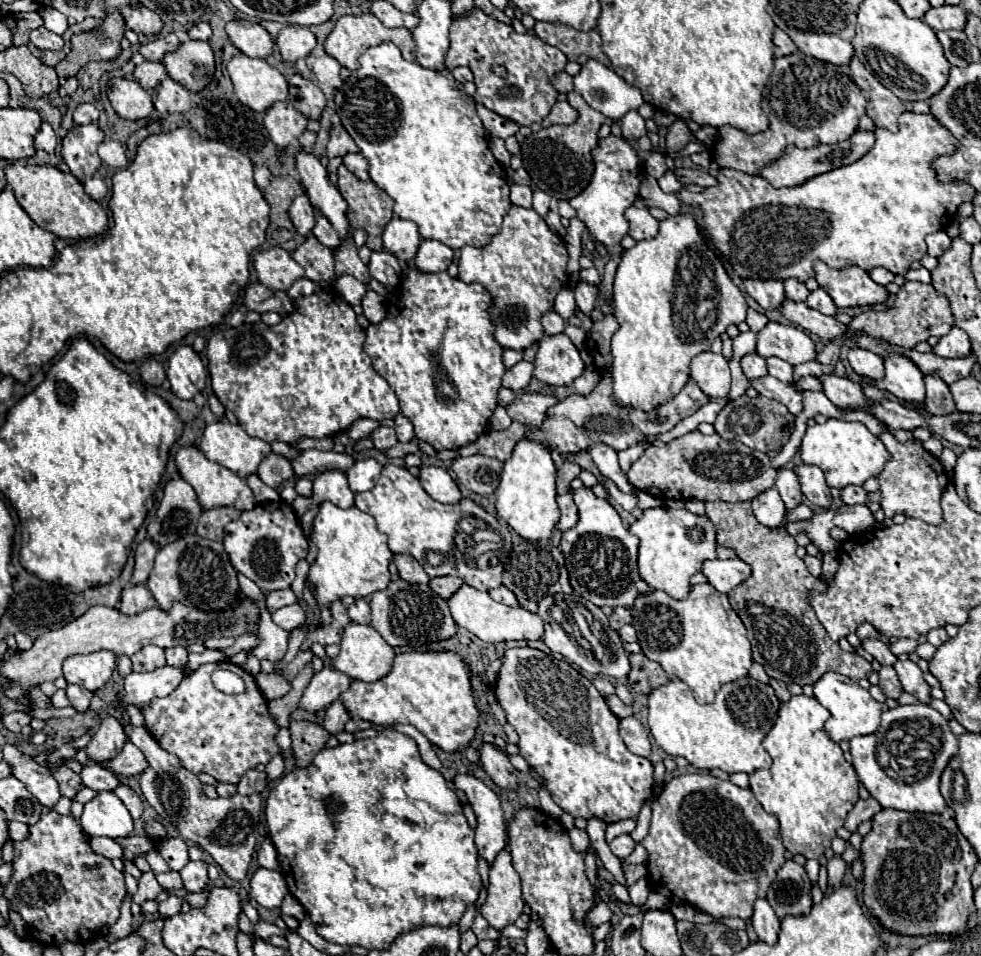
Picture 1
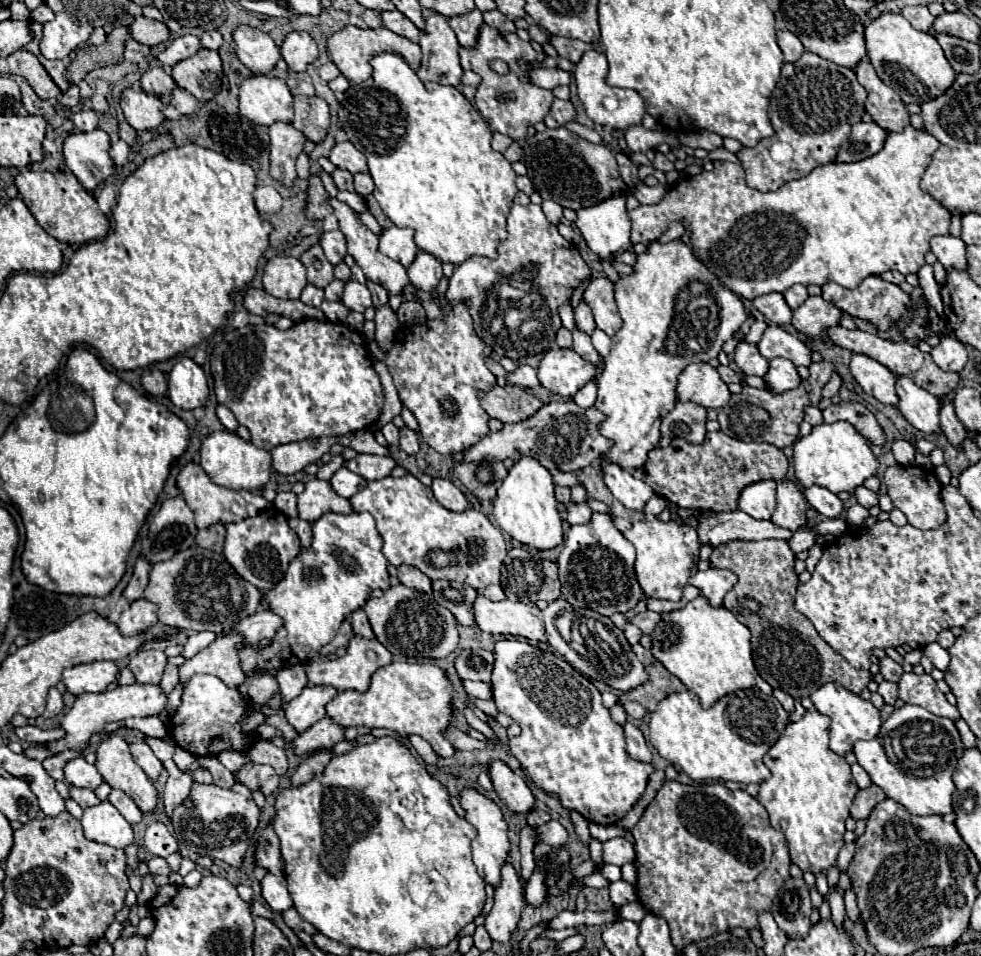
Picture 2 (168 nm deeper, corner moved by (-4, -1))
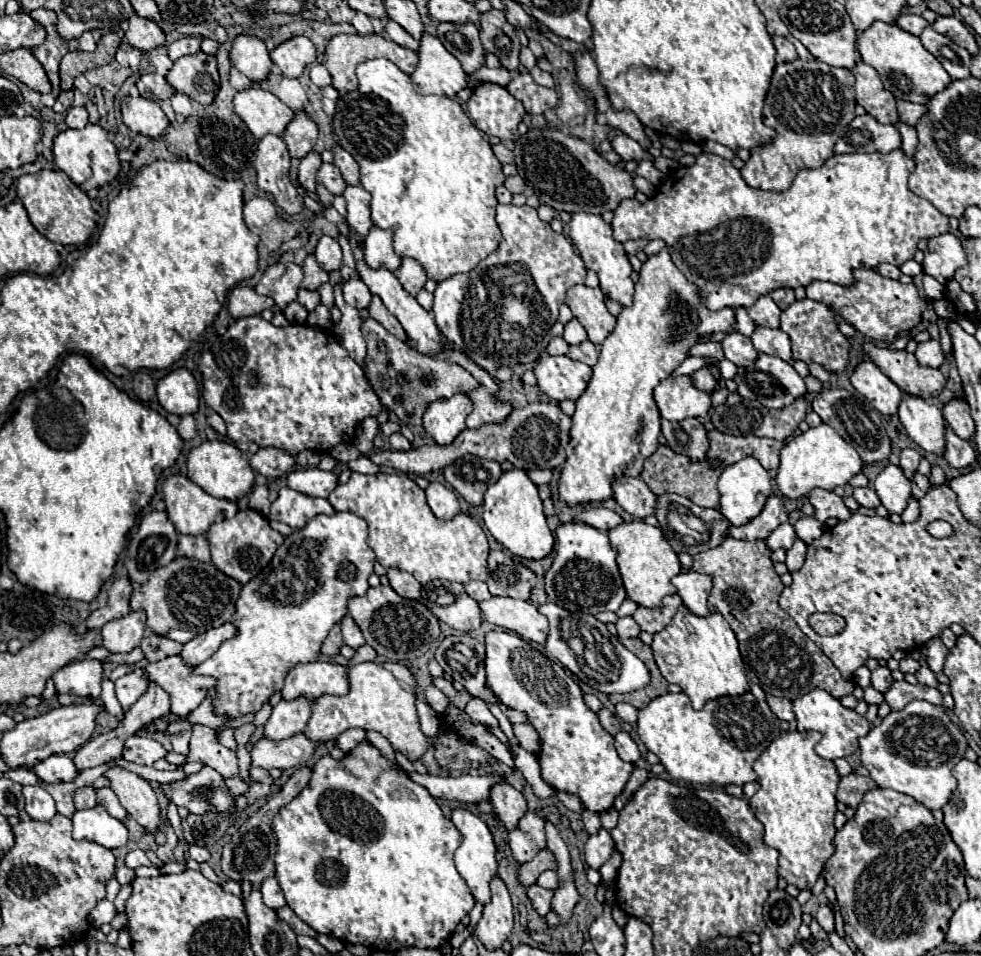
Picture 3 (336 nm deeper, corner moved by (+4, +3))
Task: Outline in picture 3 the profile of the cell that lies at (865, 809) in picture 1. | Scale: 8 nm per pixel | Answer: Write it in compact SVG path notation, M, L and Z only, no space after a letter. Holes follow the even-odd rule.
M846 775L840 779L838 783L838 793L836 799L852 809L856 809L860 805L860 801L864 799L864 795L868 791L876 789L874 781L870 777L862 777L862 775Z

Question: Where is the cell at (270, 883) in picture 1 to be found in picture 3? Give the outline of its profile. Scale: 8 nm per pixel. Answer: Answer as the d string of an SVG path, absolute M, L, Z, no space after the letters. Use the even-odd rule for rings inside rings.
M274 877L264 879L264 883L260 885L260 891L262 891L262 895L264 895L264 903L266 903L268 907L272 907L272 909L280 909L280 907L286 905L284 893L282 893L282 889L280 889L280 885L278 885L278 881L276 881Z

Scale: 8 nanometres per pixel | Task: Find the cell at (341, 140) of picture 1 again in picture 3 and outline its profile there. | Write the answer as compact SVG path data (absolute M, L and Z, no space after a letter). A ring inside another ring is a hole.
M336 147L336 151L334 151L334 165L340 169L340 173L346 179L346 183L350 183L350 185L358 185L360 183L358 181L358 163L342 147Z

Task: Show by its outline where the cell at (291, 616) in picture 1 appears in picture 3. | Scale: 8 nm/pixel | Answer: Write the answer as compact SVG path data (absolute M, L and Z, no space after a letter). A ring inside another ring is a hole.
M230 621L220 625L220 627L214 627L214 629L206 631L206 633L202 633L202 635L194 637L192 641L188 641L184 645L180 657L190 665L200 665L208 657L212 657L224 641L232 639L236 633L238 633L238 627L234 623L230 623Z

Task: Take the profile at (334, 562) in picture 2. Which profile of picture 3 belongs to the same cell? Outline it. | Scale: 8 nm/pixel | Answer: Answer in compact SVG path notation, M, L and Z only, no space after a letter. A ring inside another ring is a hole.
M340 511L332 517L316 515L304 529L288 535L272 561L274 565L268 565L258 577L242 587L234 621L238 625L238 637L222 643L210 659L194 669L194 673L214 675L218 679L216 713L228 715L232 719L238 719L246 713L256 713L274 691L282 689L284 677L296 663L310 663L318 659L320 645L328 631L348 613L348 599L368 591L368 577L374 573L376 557L368 547L366 521L350 511Z

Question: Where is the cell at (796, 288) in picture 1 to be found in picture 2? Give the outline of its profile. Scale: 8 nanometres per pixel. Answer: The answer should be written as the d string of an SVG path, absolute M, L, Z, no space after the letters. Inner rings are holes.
M792 285L786 293L784 293L784 299L788 303L788 307L794 311L798 309L806 299L808 299L808 291L804 285Z

